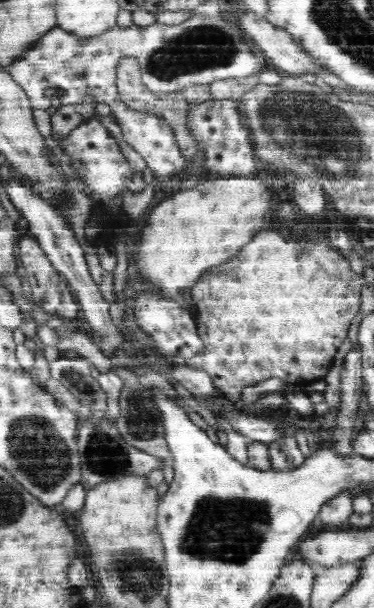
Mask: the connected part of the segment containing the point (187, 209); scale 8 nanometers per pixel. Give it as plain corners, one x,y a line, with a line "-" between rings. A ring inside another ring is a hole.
262,172
255,173
255,175
206,178
199,181
193,188
163,199
149,213
145,231
141,235
139,255
137,255
135,263
141,271
141,275
159,289
159,294
185,306
188,310
192,297
190,289
196,279
209,268
235,257
237,253
241,252
241,245
245,245
245,241
251,241
251,237
255,237
255,233
271,227
275,213
273,213
274,205
270,185
265,185
265,183
269,183
269,180

